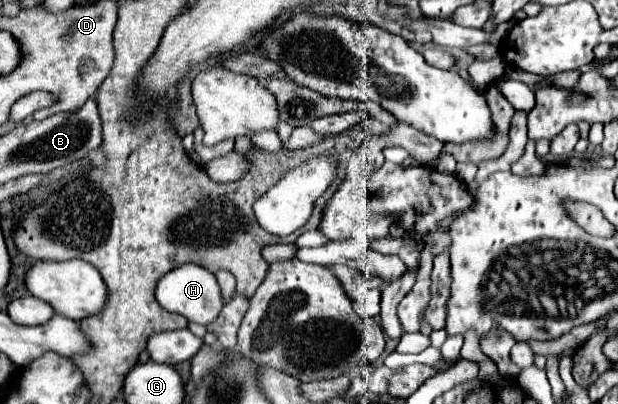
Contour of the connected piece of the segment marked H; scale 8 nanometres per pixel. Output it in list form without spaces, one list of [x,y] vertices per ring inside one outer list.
[[[192,263],[168,271],[158,281],[156,299],[160,301],[160,305],[164,305],[164,309],[180,313],[188,321],[194,321],[200,325],[212,323],[222,309],[222,297],[220,297],[220,287],[216,283],[216,277],[212,273],[208,273],[208,269],[204,269],[200,265],[192,265]]]

